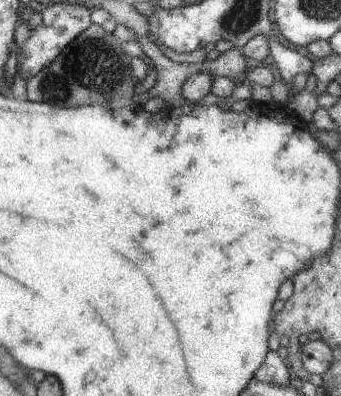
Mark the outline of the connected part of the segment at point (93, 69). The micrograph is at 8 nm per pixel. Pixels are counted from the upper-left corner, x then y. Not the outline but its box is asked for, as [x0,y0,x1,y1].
[25,24,137,110]

